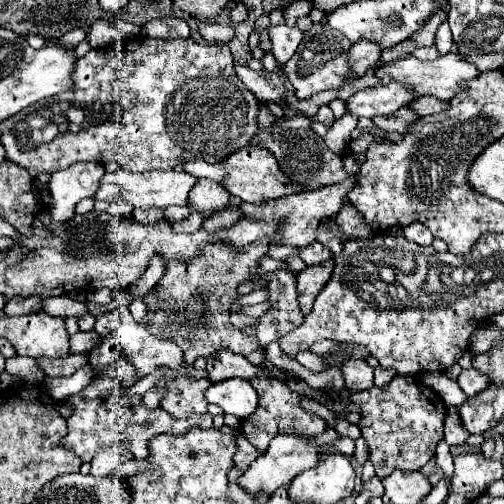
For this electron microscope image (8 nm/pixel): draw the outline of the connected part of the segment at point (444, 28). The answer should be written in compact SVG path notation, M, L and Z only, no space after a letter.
M443 22L439 28L437 28L437 34L435 34L435 46L441 54L447 54L453 46L453 38L451 38L451 32L449 32L449 26L447 22Z

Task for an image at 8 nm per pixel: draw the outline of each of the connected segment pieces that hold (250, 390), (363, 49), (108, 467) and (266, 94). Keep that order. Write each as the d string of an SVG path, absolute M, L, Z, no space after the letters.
M241 378L211 384L211 388L205 392L205 398L207 402L221 406L225 414L233 414L239 420L249 418L259 406L257 390L253 388L251 382Z
M359 40L349 52L349 64L353 64L353 76L363 76L369 66L373 66L381 56L381 44L373 40Z
M101 448L101 452L95 454L95 458L91 460L91 474L97 478L109 476L115 472L115 468L127 460L131 460L133 456L125 452L125 448Z
M235 64L235 74L239 76L239 80L263 102L277 102L283 106L283 98L285 98L285 86L283 80L277 72L255 72L249 66L243 64Z

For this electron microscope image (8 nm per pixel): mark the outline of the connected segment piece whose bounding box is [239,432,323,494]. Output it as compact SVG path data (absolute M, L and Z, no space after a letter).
M291 432L291 434L279 434L279 436L275 436L271 440L269 450L249 464L249 468L241 476L239 484L245 490L249 490L249 492L267 492L267 494L273 494L277 488L287 488L297 474L301 474L301 472L305 472L309 468L315 468L315 464L319 462L321 454L323 454L321 446L315 444L307 436L295 434L295 432Z

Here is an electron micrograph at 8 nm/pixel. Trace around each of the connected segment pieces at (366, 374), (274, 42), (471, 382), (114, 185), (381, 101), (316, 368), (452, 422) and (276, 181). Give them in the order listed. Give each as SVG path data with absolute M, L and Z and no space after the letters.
M345 360L341 374L349 390L367 390L373 386L373 368L365 360Z
M285 24L281 26L269 26L267 28L269 32L269 40L271 40L271 52L275 56L275 60L279 64L285 64L291 60L291 56L295 54L301 38L303 38L303 32L295 26L295 28L289 28Z
M469 368L469 370L463 370L457 378L457 384L461 386L461 390L471 398L479 392L483 392L487 386L489 386L489 378L485 374L479 374L475 368Z
M117 170L113 174L105 174L101 178L101 188L97 190L97 200L123 200L133 204L135 208L165 208L165 206L181 206L187 204L187 194L195 186L195 178L181 170L153 170L133 174L127 170Z
M385 84L377 88L365 88L347 100L347 114L357 118L375 118L391 116L401 106L413 102L415 96L403 84Z
M299 352L297 354L297 362L314 372L321 372L329 368L327 358L323 358L323 356L315 354L315 352Z
M449 408L447 418L445 418L445 442L449 446L459 446L469 438L465 428L461 428L461 420L457 416L455 408Z
M247 144L243 148L239 148L237 152L229 154L223 162L219 162L221 168L227 170L227 178L223 180L223 186L239 200L243 202L265 202L265 200L277 200L281 196L287 194L295 194L301 192L301 186L291 186L289 180L285 180L285 176L281 176L281 170L277 168L277 160L275 156L263 148L263 146L253 146Z

